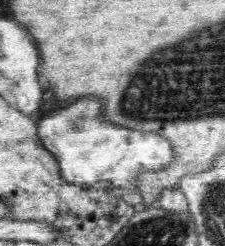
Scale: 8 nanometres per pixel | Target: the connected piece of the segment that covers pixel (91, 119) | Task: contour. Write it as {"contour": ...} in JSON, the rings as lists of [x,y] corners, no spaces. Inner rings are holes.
{"contour":[[[84,98],[68,108],[45,114],[36,123],[37,135],[40,136],[43,147],[58,161],[61,178],[65,182],[82,187],[101,186],[108,182],[121,188],[135,187],[138,172],[160,170],[162,166],[170,164],[174,154],[170,144],[162,136],[132,132],[114,124],[106,124],[98,114],[100,102],[94,98]]]}

